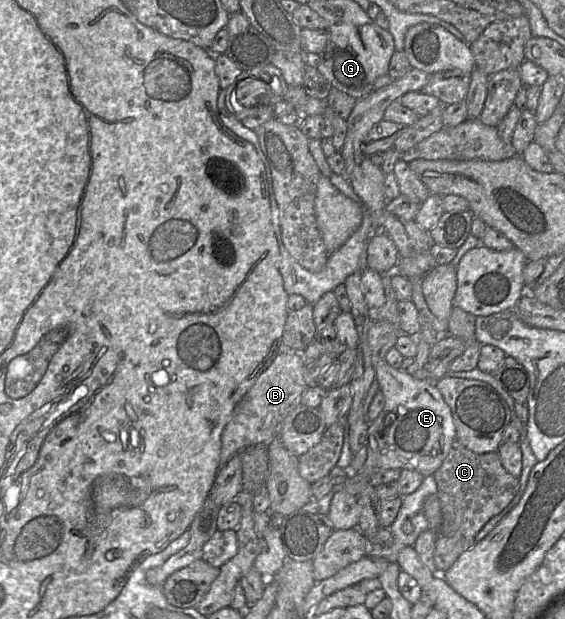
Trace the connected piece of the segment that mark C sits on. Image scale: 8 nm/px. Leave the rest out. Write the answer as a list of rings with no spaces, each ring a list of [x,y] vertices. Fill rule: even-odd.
[[[457,439],[432,476],[437,484],[442,510],[442,525],[435,540],[434,563],[438,572],[444,572],[476,543],[475,538],[481,528],[512,501],[518,491],[519,478],[506,471],[498,452],[478,454]]]

